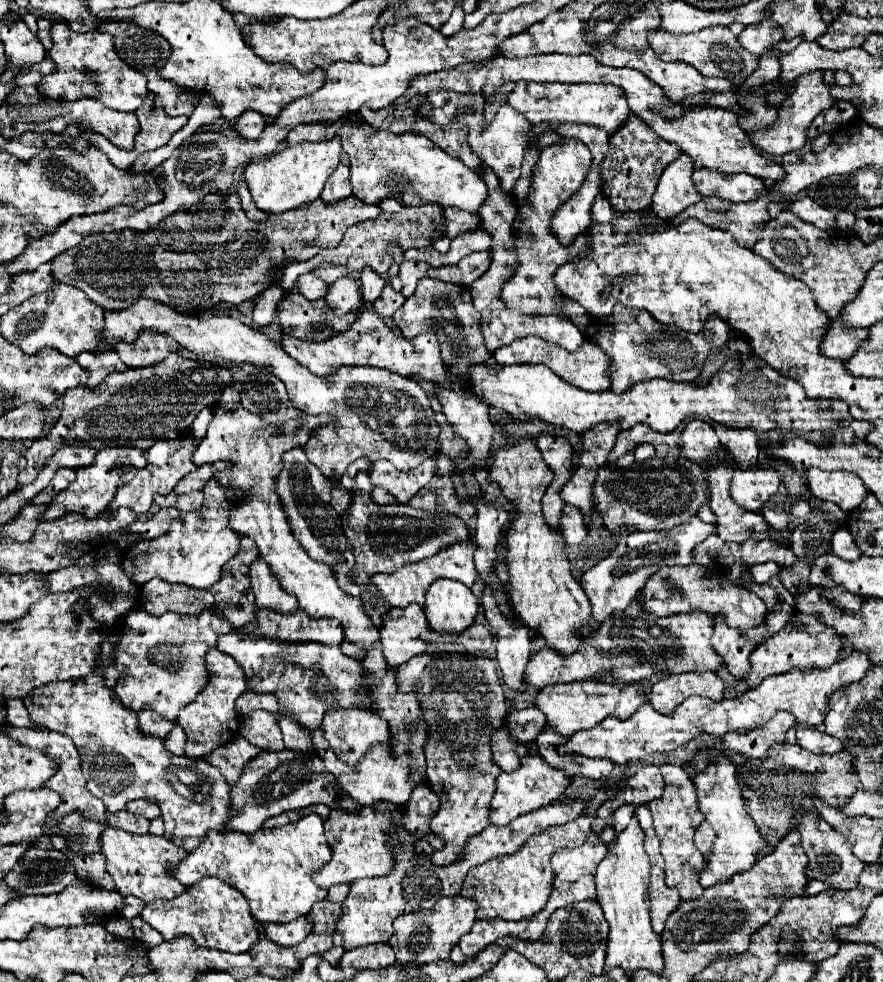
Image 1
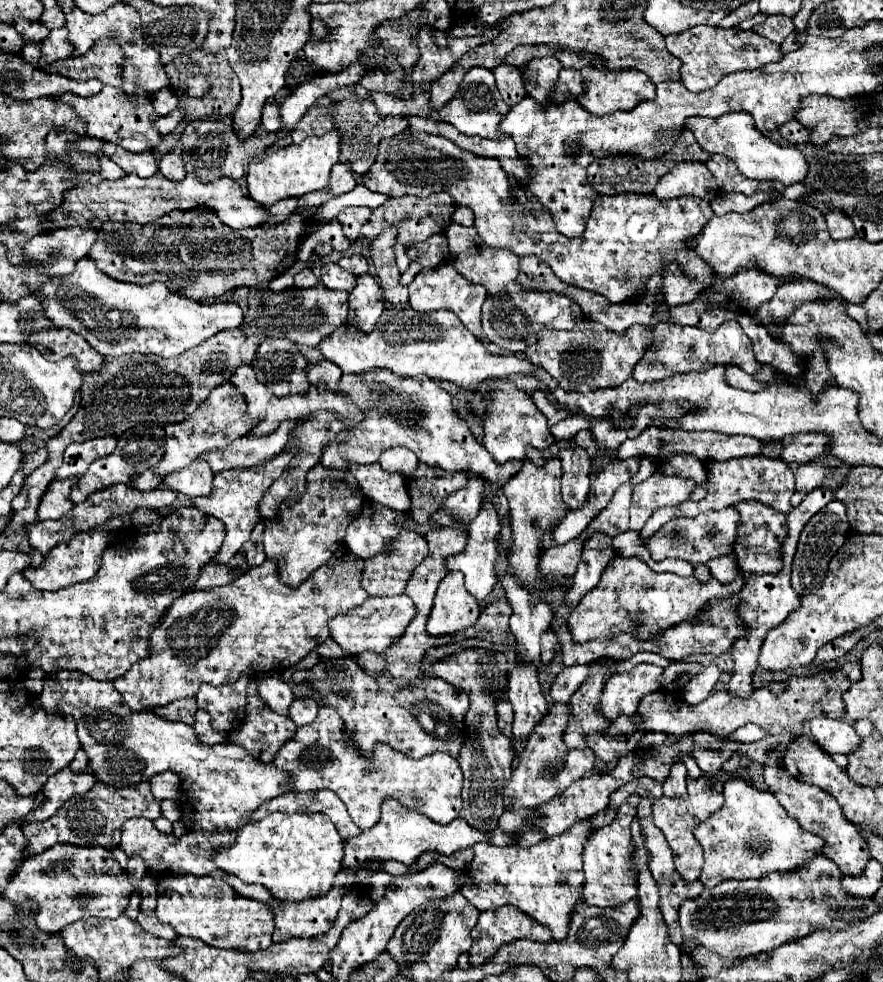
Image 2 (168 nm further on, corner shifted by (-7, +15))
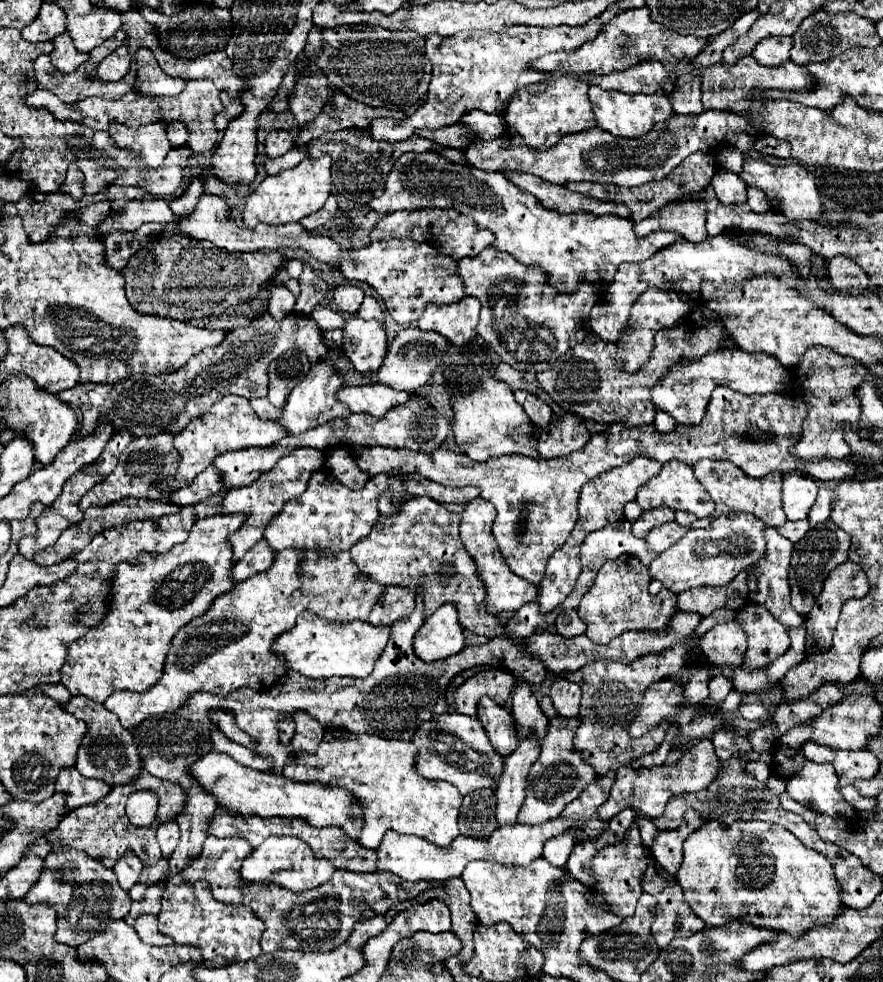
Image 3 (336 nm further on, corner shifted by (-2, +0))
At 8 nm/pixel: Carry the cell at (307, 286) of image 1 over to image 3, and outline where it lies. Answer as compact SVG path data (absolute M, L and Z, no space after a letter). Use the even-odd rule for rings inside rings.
M341 285L335 289L335 299L337 299L337 307L345 313L355 315L363 303L363 291L355 285Z

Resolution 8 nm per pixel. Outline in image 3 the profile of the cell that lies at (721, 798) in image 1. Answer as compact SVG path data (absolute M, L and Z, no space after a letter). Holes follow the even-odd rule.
M711 821L711 823L705 823L703 827L695 829L687 841L683 843L683 863L677 871L677 881L685 893L685 899L689 903L689 907L693 909L695 915L699 915L707 925L723 925L723 923L729 923L729 921L741 921L741 923L753 923L753 925L763 925L763 927L769 927L769 929L777 929L777 931L785 931L793 937L801 937L805 931L813 929L813 927L825 927L825 925L831 925L833 919L837 915L841 915L841 911L845 909L845 903L841 901L841 889L837 887L837 879L835 879L835 873L833 873L833 867L829 863L829 859L825 859L823 855L817 855L817 851L813 849L807 849L793 833L785 831L783 827L779 825L773 825L773 823L765 823L765 821L739 821L739 823L733 823L731 827L719 823L719 821ZM761 917L767 917L767 919L775 919L775 917L785 917L785 919L791 919L791 921L761 921Z

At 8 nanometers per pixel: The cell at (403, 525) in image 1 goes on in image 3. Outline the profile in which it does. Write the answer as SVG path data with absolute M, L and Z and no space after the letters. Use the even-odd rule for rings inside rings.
M387 587L379 603L373 607L369 615L371 625L391 627L393 623L409 617L415 609L415 593L403 587Z

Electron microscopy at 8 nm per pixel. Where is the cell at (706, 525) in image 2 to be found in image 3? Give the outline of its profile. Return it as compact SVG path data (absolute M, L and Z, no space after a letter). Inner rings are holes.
M753 515L719 517L705 529L691 529L689 535L679 539L673 547L657 555L651 563L651 579L663 583L665 589L681 593L693 587L721 587L727 585L737 573L755 565L765 557L765 523ZM693 537L693 541L691 541ZM695 551L695 555L693 555Z

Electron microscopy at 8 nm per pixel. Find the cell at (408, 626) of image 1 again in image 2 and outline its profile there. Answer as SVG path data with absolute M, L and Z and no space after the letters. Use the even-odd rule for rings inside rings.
M406 594L392 596L392 598L374 596L374 598L368 598L362 606L352 608L348 614L332 618L330 620L330 636L348 654L386 652L386 648L390 648L394 642L398 642L402 632L406 632L406 628L410 626L410 620L414 620L414 616L416 616L414 602Z

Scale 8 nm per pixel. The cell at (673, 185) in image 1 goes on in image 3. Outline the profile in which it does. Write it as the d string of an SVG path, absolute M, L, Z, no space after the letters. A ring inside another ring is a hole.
M669 203L651 217L635 223L635 235L649 235L651 231L677 231L687 241L701 243L707 239L705 231L705 203Z

